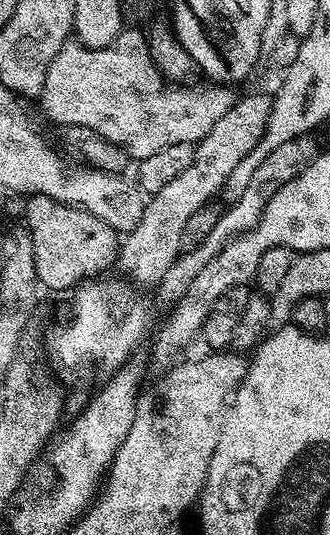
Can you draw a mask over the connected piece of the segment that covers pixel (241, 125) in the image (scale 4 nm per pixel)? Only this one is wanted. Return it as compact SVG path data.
M268 94L266 96L245 95L242 99L240 96L234 102L233 107L227 109L227 113L223 113L223 117L219 117L219 121L215 121L211 133L207 133L207 137L203 137L200 143L196 144L191 165L187 165L187 169L183 169L183 173L179 173L179 177L175 177L169 184L163 185L163 189L159 189L159 193L148 196L145 212L139 225L133 231L128 232L119 243L116 266L121 267L122 273L127 278L152 288L161 280L163 273L167 273L167 269L171 269L171 263L175 262L178 255L183 251L181 242L187 220L194 213L199 213L199 209L210 206L212 199L209 198L213 194L216 196L222 190L224 183L234 171L235 165L238 165L243 157L247 157L247 153L251 153L251 149L255 149L255 145L263 137L272 109L273 101Z

